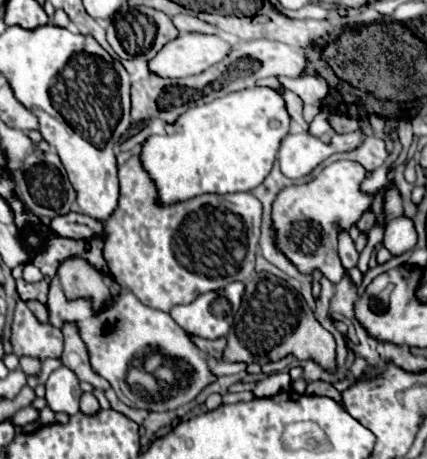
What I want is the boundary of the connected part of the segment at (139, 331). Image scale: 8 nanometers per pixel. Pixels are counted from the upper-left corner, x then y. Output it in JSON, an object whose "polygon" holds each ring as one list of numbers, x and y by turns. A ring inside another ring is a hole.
{"polygon":[[52,282,50,286,50,294,48,294,48,310,50,310,50,324,56,328,62,328,64,322,76,322,80,326,80,336,84,338,88,352,90,352,90,362,92,368,104,376,112,390,128,404,134,408,146,408,146,410,154,410,154,412,164,412,164,410,174,410,190,400,194,400,198,396,198,392,216,380,216,376,210,372,208,368,208,358,194,346,194,342,190,340,190,336,170,318,170,314,162,312,162,310,154,310,144,306,134,294,126,292,116,296,114,300,110,300,110,304,102,310,102,312,94,312,90,302,86,298,80,300,72,300,68,302,60,282],[146,348,158,348,162,352,164,358,170,358,172,362,180,362,180,368,188,374,190,384,184,390,178,390,176,394,164,398,164,400,144,400,142,396,134,394,126,382,126,374,128,374,128,366,134,358,142,356,146,352]]}

